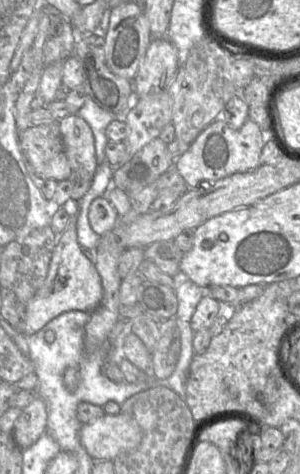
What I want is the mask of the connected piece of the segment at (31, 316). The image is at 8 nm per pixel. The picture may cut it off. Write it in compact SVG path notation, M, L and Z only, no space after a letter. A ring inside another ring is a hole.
M69 200L65 203L67 205L61 206L70 218L66 229L58 235L47 276L27 305L22 332L26 337L38 332L49 321L64 312L79 310L91 313L102 299L103 288L100 275L89 257L89 253L86 253L78 243L77 219L79 208L77 203Z

